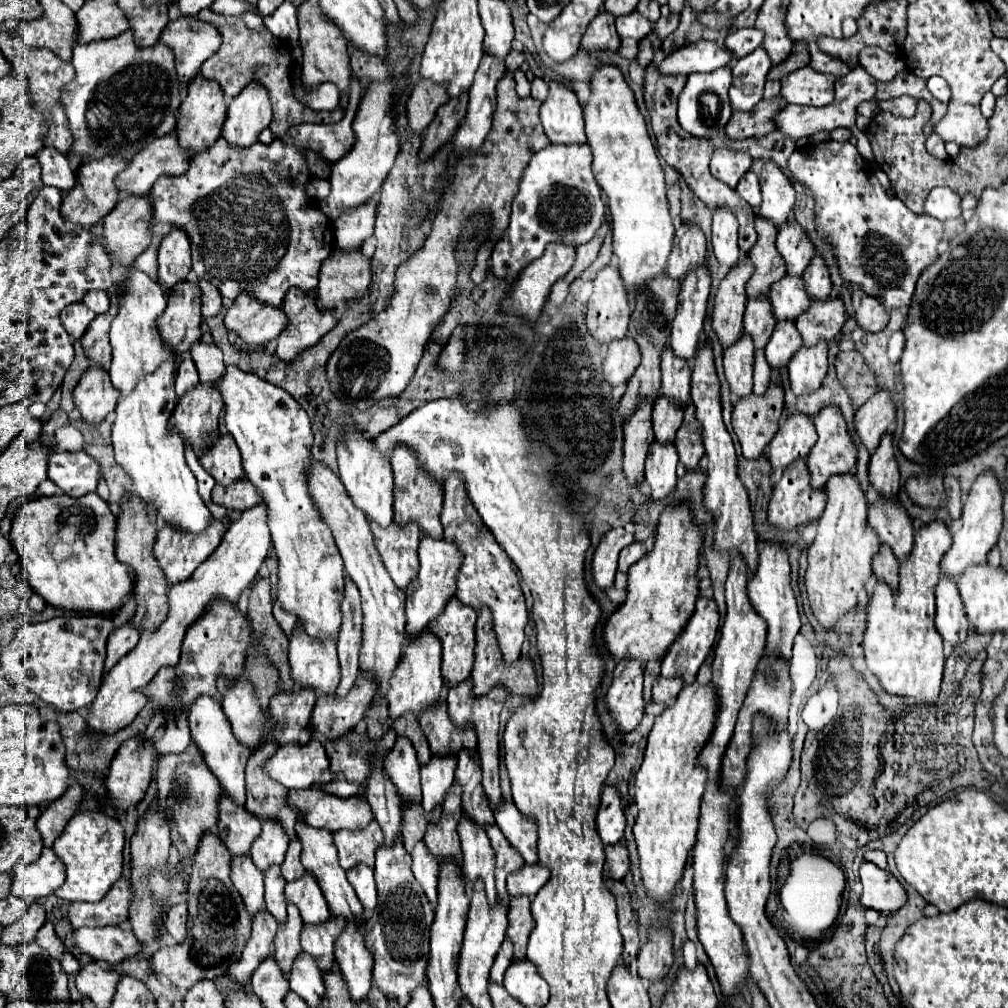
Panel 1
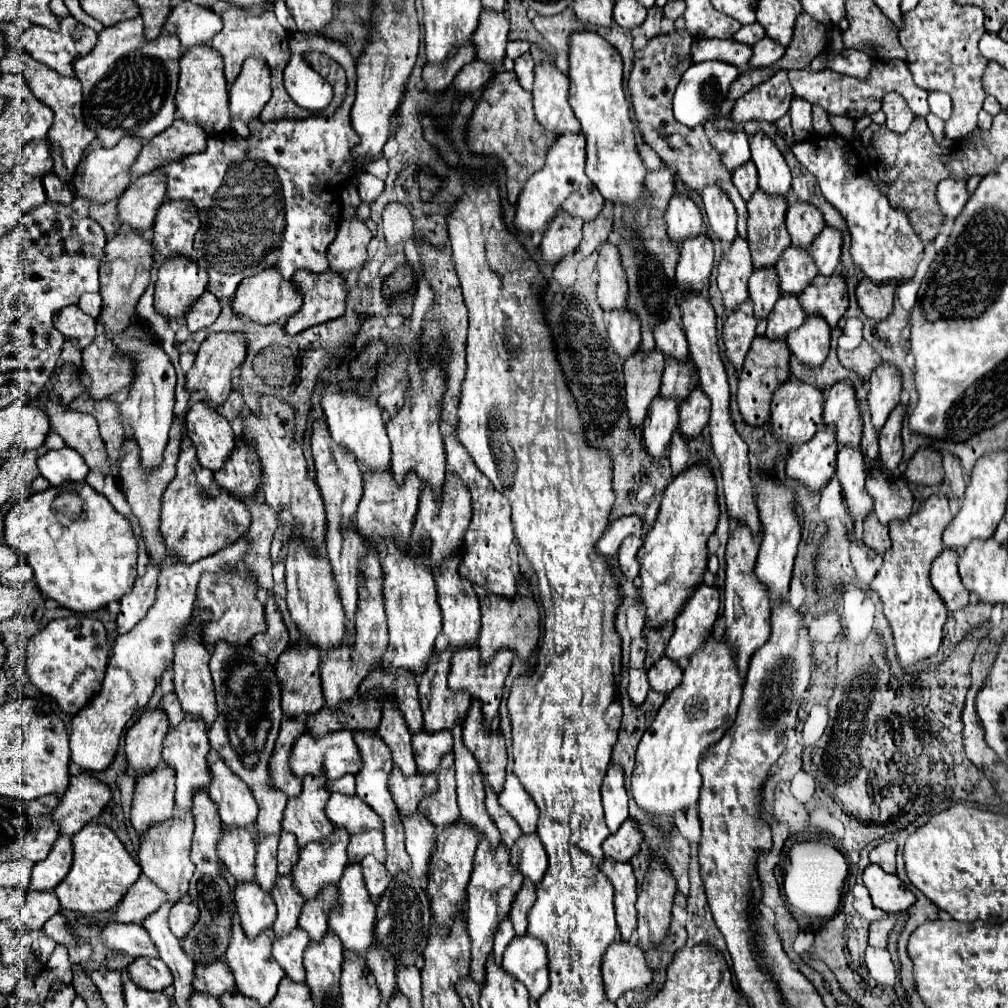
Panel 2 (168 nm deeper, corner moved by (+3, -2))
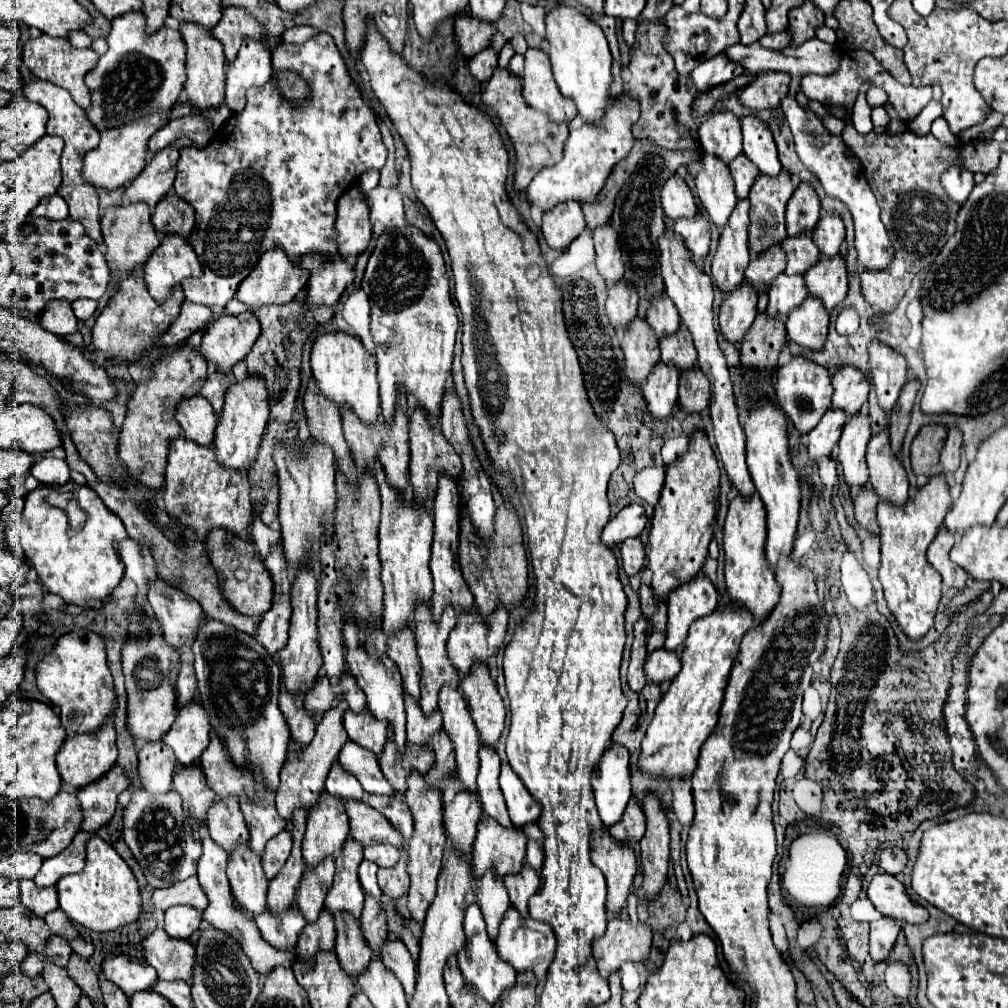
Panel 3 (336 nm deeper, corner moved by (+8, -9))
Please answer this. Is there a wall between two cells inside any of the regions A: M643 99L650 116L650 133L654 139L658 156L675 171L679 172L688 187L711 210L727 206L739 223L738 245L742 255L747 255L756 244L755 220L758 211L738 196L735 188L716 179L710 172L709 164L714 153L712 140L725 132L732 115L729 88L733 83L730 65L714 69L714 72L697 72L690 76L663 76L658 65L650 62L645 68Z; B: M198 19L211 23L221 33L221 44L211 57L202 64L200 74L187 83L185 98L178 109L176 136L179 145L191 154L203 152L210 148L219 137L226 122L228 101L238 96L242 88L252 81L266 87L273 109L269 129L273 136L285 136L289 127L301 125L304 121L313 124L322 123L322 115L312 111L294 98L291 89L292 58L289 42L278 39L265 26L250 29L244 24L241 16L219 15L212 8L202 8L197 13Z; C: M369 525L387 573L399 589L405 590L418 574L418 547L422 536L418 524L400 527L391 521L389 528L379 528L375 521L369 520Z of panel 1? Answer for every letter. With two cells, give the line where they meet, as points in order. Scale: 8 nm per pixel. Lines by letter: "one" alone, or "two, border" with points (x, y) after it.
A: two, border (687, 76), (685, 84), (677, 95), (677, 122), (691, 135), (710, 139)
B: two, border (200, 74), (209, 79), (214, 79), (227, 101)
C: one

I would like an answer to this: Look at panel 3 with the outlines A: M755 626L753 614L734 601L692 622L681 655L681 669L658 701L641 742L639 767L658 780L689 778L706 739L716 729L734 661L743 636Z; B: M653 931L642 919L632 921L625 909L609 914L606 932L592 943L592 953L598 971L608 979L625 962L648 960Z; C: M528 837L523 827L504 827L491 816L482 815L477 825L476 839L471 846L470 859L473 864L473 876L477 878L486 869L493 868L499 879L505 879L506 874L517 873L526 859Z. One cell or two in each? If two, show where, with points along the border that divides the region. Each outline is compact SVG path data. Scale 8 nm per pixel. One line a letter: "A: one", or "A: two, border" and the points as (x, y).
A: one
B: one
C: one

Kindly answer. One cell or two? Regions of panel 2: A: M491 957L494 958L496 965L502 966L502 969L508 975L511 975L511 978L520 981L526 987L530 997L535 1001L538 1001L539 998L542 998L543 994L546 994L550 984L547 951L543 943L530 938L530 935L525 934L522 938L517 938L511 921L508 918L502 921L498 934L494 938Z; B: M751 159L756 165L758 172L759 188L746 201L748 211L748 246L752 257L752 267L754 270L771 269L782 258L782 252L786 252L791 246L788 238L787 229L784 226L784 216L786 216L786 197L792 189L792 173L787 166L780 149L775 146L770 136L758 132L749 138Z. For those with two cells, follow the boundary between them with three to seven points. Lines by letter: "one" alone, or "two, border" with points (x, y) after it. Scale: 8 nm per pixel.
A: two, border (515, 935), (504, 950), (501, 959), (502, 965)
B: two, border (758, 190), (760, 189), (770, 197), (785, 198)

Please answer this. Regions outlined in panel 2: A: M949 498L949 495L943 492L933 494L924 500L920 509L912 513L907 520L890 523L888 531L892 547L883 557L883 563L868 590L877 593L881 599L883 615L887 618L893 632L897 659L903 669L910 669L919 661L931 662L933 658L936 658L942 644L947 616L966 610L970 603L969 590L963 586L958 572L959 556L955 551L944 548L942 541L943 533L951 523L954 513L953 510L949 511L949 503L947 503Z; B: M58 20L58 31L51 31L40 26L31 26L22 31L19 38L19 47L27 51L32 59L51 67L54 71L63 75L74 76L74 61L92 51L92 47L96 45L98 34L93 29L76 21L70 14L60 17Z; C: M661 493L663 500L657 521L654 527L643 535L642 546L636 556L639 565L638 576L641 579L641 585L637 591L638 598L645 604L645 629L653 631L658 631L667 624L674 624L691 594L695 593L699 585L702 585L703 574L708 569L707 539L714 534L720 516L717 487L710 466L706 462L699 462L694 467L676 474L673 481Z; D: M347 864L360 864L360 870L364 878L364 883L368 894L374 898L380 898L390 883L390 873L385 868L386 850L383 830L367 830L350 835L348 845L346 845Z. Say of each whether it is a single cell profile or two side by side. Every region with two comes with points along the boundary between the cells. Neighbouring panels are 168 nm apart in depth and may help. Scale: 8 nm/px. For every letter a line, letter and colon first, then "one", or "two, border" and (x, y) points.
A: two, border (944, 548), (930, 566), (929, 579), (948, 614)
B: one
C: one
D: two, border (360, 863), (367, 854), (370, 854), (384, 864)

